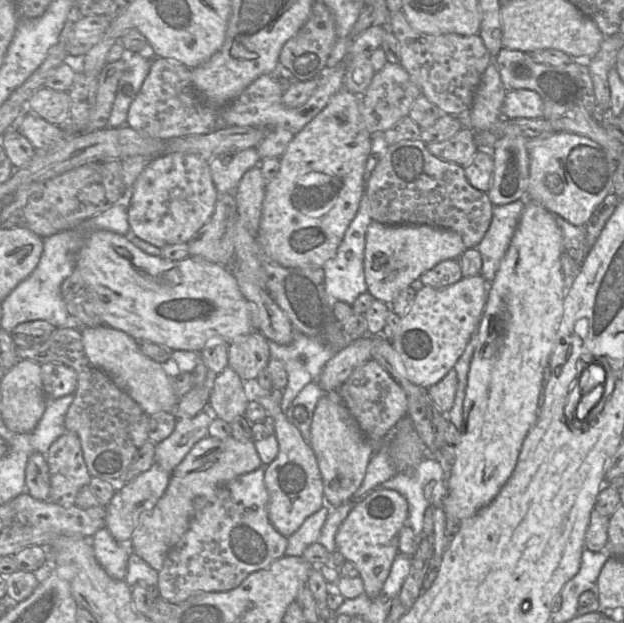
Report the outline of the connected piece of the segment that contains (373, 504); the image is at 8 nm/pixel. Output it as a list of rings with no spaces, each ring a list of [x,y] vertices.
[[[375,489],[356,504],[335,535],[337,551],[355,565],[363,581],[364,594],[375,598],[381,592],[393,561],[399,554],[399,533],[408,523],[406,498],[394,490]]]

